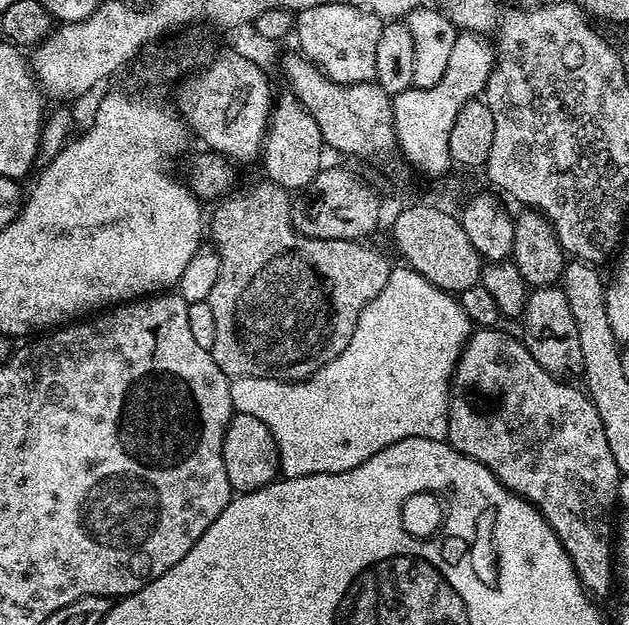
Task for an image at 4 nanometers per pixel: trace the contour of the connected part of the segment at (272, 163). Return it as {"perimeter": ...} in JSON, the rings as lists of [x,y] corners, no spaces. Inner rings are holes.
{"perimeter":[[[285,94],[273,101],[270,119],[266,125],[266,139],[262,142],[260,165],[265,179],[287,190],[301,190],[316,178],[316,174],[324,167],[322,152],[324,145],[320,126],[316,126],[316,118],[308,114],[308,110],[292,94]]]}

